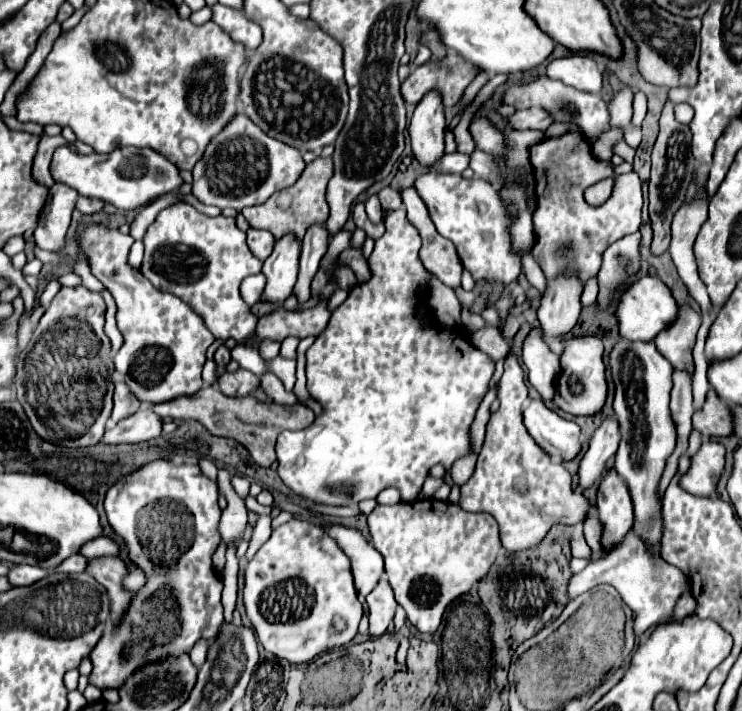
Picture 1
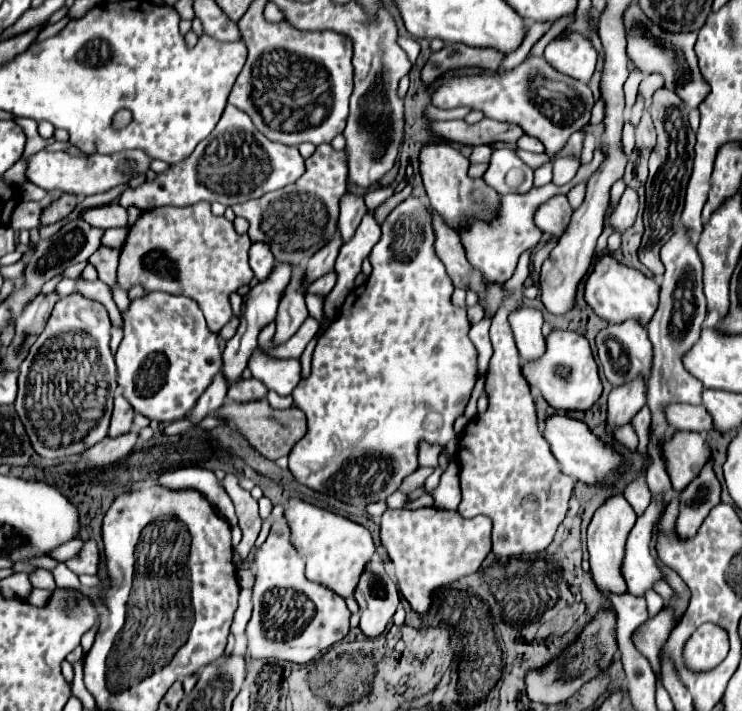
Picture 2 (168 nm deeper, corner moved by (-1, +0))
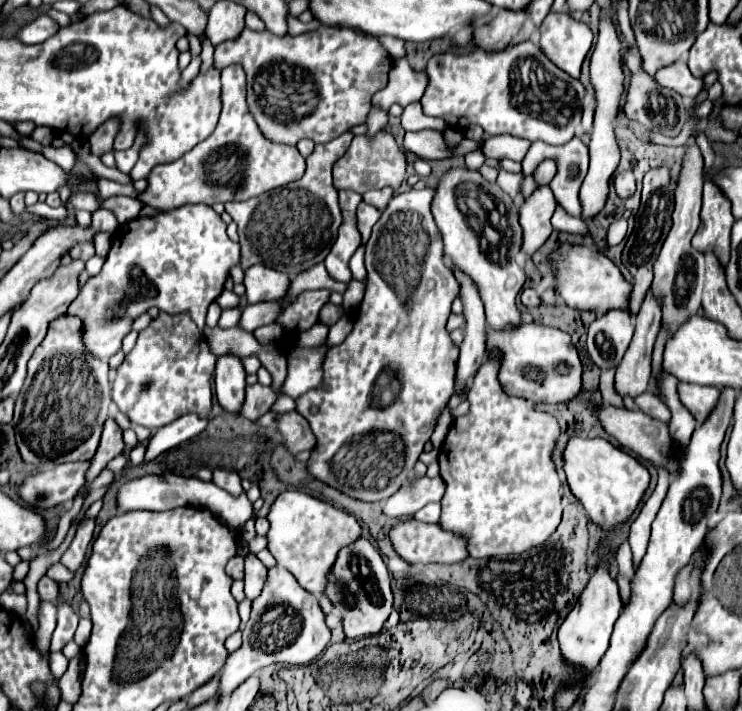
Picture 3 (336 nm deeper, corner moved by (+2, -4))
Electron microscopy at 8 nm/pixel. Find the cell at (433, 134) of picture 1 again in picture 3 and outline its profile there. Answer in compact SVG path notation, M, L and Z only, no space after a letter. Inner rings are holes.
M450 169L436 189L432 215L444 237L444 255L458 271L464 271L464 275L476 283L480 299L484 299L488 327L504 329L506 325L520 325L516 297L526 275L520 263L516 263L522 247L522 227L512 197L476 171Z

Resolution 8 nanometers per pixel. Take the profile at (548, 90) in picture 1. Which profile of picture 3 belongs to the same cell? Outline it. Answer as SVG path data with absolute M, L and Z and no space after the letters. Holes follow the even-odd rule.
M532 41L514 43L492 53L478 47L468 49L464 55L436 53L426 71L430 83L420 99L424 113L444 119L454 131L480 125L488 135L510 133L528 141L564 145L580 125L582 83L550 63L540 45Z

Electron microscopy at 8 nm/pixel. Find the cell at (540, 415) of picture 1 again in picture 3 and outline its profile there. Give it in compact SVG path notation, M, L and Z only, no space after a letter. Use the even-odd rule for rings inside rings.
M602 437L570 439L564 449L564 471L572 493L584 505L590 521L596 523L604 533L614 533L622 529L622 525L636 511L650 483L648 469L636 457L628 455L622 449L616 449Z

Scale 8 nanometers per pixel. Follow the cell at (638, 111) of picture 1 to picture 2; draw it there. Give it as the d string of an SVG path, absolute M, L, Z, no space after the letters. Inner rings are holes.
M647 75L647 77L641 81L639 87L641 87L641 91L639 91L638 88L638 92L646 100L650 98L657 89L663 87L663 77L661 77L661 75Z

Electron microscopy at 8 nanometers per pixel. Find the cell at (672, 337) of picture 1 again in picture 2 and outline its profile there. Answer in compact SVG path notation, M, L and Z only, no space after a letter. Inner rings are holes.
M681 229L677 231L663 247L661 247L661 261L665 265L665 275L663 275L663 283L661 283L661 303L657 313L653 315L651 323L647 325L649 331L649 339L653 343L653 371L651 371L651 379L647 385L647 405L651 409L651 439L649 439L649 457L651 457L651 467L649 467L649 489L655 495L657 489L659 493L663 491L667 495L665 505L671 499L671 485L669 485L669 475L665 471L665 461L661 455L661 443L667 435L667 419L663 417L663 407L671 405L671 403L701 403L701 393L705 391L703 383L699 383L699 379L695 379L685 367L683 367L683 355L699 341L699 331L701 331L701 323L705 319L707 313L707 305L705 305L705 295L703 295L703 283L701 283L701 259L699 253L695 249L695 243L691 239L691 235Z

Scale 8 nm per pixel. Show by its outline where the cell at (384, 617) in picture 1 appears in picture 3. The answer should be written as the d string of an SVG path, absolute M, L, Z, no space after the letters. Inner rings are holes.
M360 537L356 543L352 543L352 547L340 549L336 563L332 565L332 575L328 575L328 587L324 595L336 609L340 609L344 633L348 639L380 633L384 621L392 611L392 589L386 563L368 539Z

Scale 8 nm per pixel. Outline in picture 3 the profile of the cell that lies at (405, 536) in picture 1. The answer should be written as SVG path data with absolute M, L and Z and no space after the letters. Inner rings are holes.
M408 521L390 531L394 549L408 563L458 563L468 557L466 541L442 531L438 525Z

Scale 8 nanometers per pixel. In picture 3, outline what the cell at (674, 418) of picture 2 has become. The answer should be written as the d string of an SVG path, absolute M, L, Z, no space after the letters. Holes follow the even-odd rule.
M644 391L644 393L640 393L638 397L634 397L634 405L636 405L640 411L644 411L646 415L654 417L654 419L660 419L660 421L664 421L664 423L670 421L670 411L668 411L668 407L666 407L656 395L652 395L650 391Z

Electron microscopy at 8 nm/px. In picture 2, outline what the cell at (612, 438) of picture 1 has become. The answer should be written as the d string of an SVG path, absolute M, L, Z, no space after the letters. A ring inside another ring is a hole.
M641 379L627 383L623 387L615 387L609 393L607 407L607 435L613 437L615 429L627 425L635 413L645 405L645 383Z

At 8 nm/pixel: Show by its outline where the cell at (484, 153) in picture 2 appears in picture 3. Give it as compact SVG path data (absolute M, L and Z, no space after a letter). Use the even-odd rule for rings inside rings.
M494 135L488 137L484 143L484 153L486 157L494 157L494 159L512 159L512 161L522 161L524 155L528 153L530 141L528 139L520 139L514 135Z

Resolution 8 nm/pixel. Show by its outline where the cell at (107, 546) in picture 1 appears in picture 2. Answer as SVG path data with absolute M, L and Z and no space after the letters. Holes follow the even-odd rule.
M71 539L71 541L59 545L57 549L53 549L49 555L51 555L53 559L57 559L57 561L67 561L67 559L75 557L75 555L83 549L83 543L85 543L85 541L81 541L81 539Z

